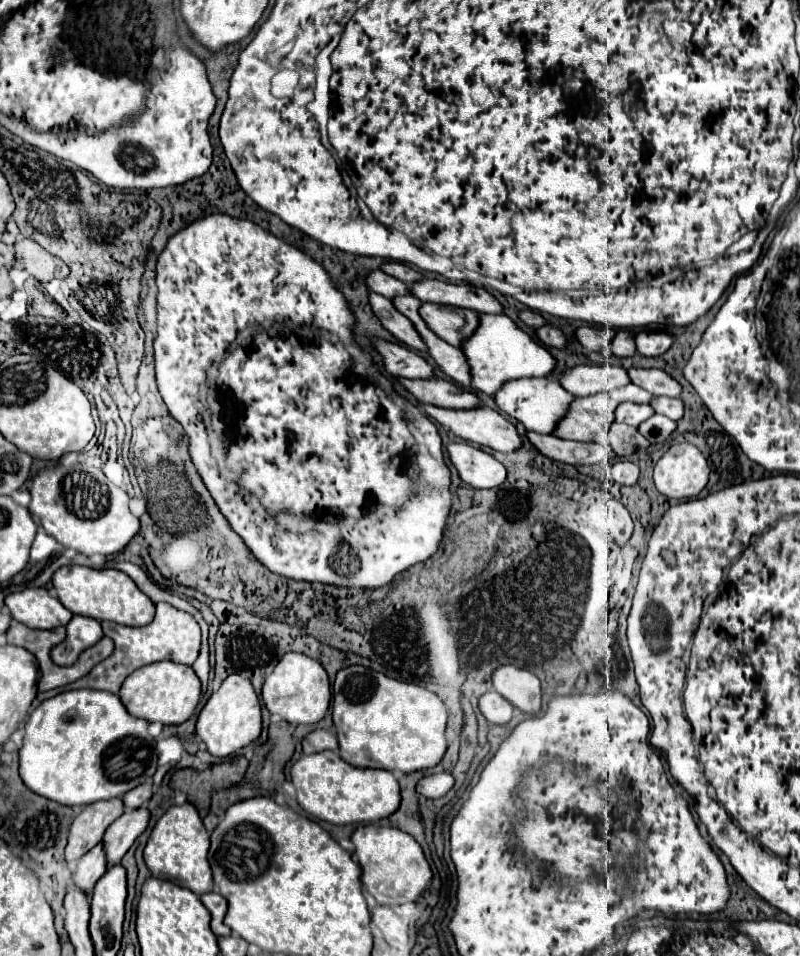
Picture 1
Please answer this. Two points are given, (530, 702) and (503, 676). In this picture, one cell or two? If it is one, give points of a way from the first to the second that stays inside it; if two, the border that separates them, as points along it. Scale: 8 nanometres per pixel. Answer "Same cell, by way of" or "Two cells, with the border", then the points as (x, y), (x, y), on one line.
Same cell, by way of (516, 691)

